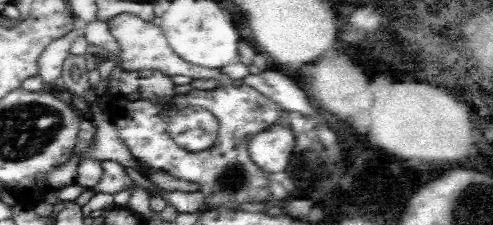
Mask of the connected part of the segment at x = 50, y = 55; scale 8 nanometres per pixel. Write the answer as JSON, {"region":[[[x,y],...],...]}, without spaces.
{"region":[[[73,17],[73,19],[75,19],[75,29],[71,33],[67,33],[65,37],[61,37],[59,41],[51,41],[45,47],[45,51],[41,53],[41,59],[39,59],[39,77],[43,79],[43,83],[49,85],[49,89],[53,89],[53,81],[61,77],[63,63],[71,55],[69,49],[75,43],[75,39],[77,37],[85,37],[87,21],[83,21],[81,17]]]}

